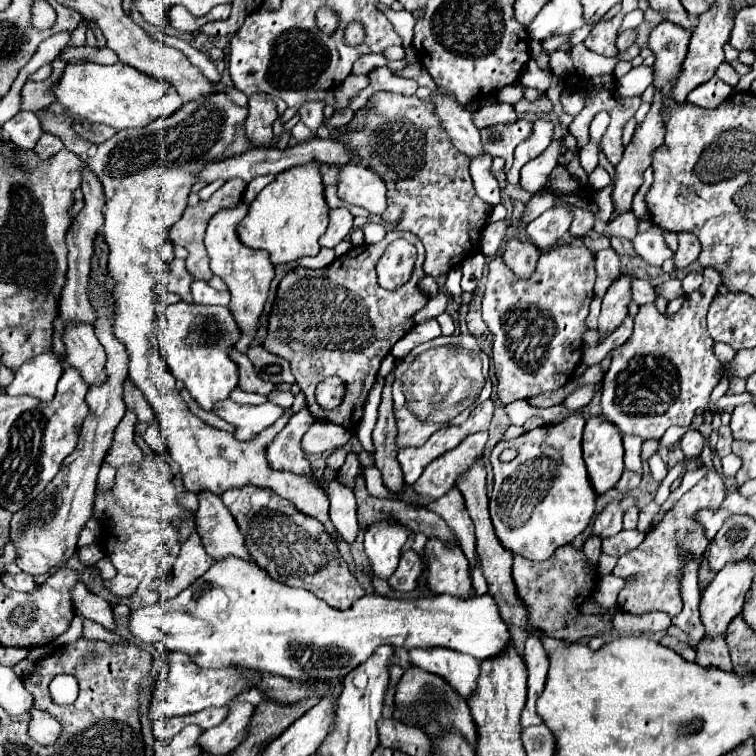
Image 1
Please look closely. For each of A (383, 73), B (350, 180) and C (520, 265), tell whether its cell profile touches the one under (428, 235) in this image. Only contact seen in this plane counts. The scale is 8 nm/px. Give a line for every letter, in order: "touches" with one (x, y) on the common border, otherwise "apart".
A: touches (384, 90)
B: touches (379, 177)
C: apart

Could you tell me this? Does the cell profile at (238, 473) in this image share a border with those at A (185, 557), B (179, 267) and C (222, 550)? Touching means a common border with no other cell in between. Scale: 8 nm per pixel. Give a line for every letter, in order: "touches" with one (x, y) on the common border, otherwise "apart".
A: apart
B: touches (168, 277)
C: touches (209, 492)

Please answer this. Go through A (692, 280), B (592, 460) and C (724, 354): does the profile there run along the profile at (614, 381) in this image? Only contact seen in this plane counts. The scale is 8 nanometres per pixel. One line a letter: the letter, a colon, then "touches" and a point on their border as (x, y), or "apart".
A: touches (698, 287)
B: touches (612, 423)
C: touches (715, 355)

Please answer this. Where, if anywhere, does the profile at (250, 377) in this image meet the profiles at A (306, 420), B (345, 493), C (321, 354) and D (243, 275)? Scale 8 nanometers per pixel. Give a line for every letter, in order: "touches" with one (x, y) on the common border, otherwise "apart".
A: apart
B: apart
C: apart
D: touches (240, 351)

